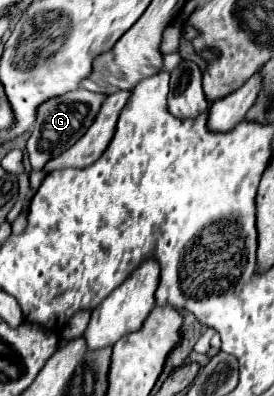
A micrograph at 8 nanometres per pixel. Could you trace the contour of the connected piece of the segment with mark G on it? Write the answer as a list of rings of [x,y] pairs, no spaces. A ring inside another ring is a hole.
[[[75,90],[57,98],[51,98],[49,102],[43,102],[37,110],[37,120],[33,126],[33,132],[27,140],[27,152],[29,152],[29,162],[33,172],[41,170],[47,160],[53,156],[59,156],[65,152],[69,146],[73,146],[85,130],[91,126],[93,118],[97,116],[97,110],[101,110],[101,102],[105,100],[103,94],[87,92],[87,90]]]

